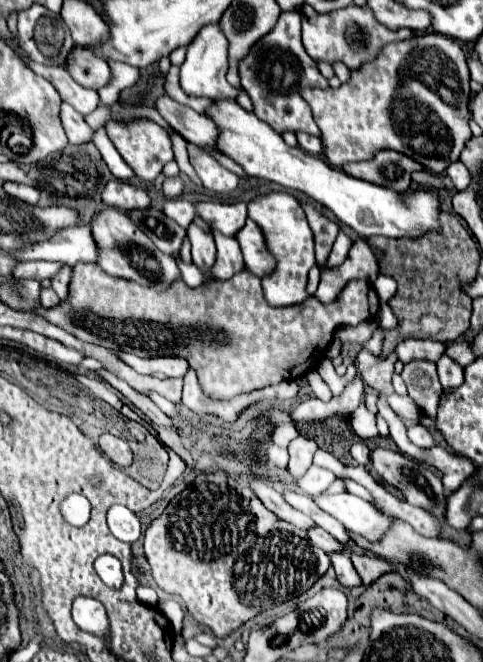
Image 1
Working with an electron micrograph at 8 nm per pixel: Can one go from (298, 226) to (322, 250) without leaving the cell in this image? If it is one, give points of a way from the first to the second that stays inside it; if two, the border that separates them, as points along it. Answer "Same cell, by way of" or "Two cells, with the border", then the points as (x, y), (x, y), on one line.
Two cells, with the border (300, 202), (300, 205), (303, 207), (303, 210), (305, 211), (307, 220), (309, 221), (311, 230), (314, 234), (314, 251), (316, 265)

